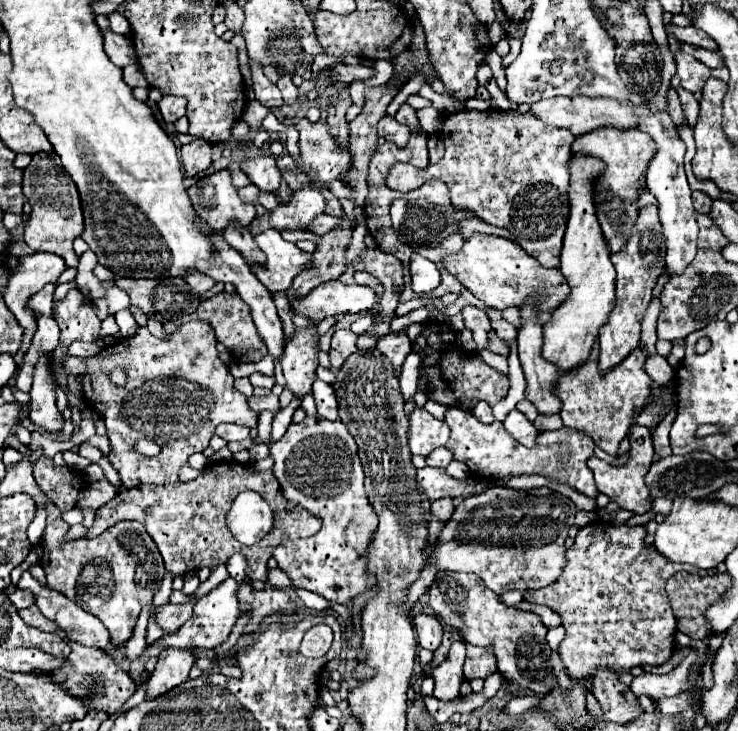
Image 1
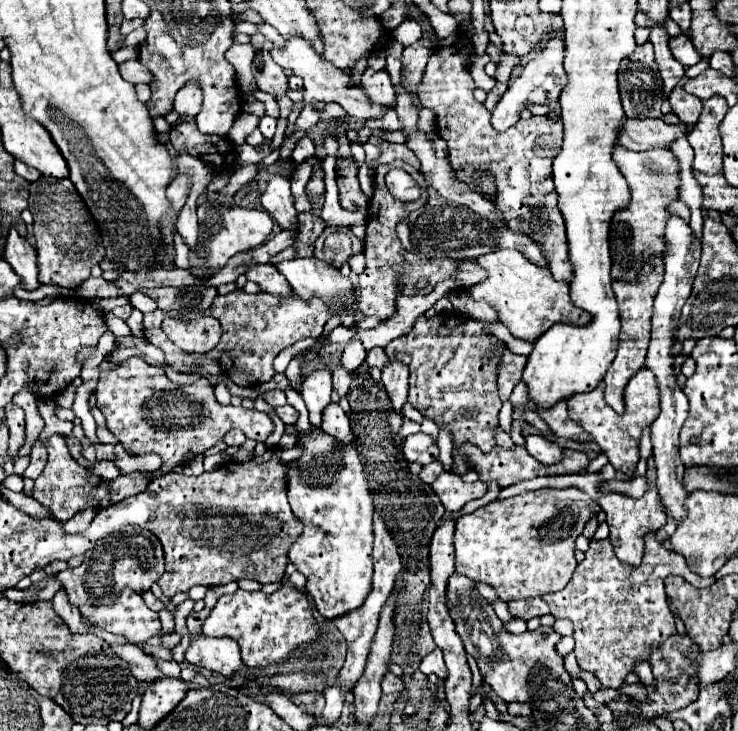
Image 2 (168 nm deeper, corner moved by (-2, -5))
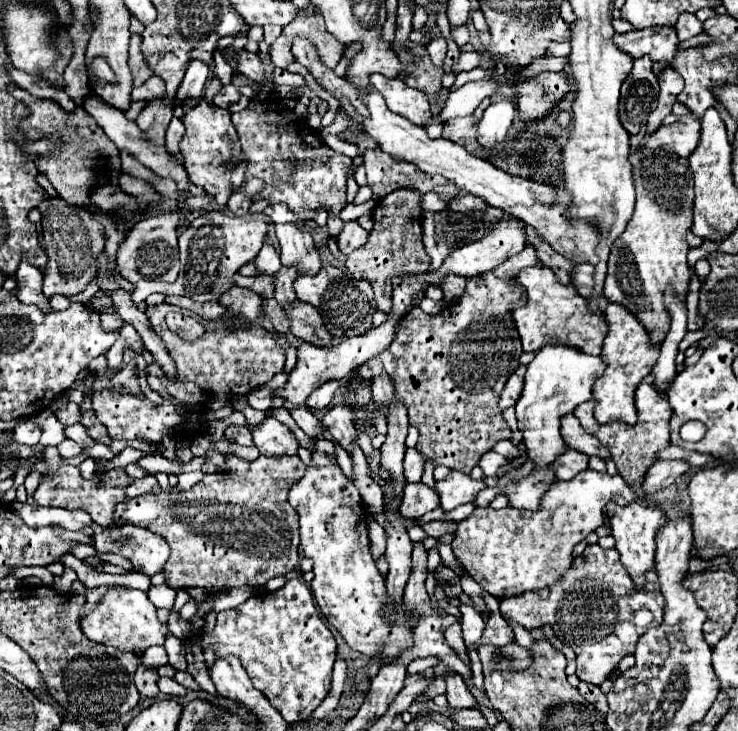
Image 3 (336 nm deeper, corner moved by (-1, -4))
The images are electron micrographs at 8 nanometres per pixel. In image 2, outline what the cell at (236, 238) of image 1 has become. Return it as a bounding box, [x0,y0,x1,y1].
[245,264,291,296]

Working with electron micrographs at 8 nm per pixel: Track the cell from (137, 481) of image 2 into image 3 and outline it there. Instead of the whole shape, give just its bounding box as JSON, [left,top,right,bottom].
[128,475,158,497]

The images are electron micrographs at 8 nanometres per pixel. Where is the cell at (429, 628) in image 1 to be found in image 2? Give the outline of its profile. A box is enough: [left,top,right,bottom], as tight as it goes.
[419,648,445,678]

